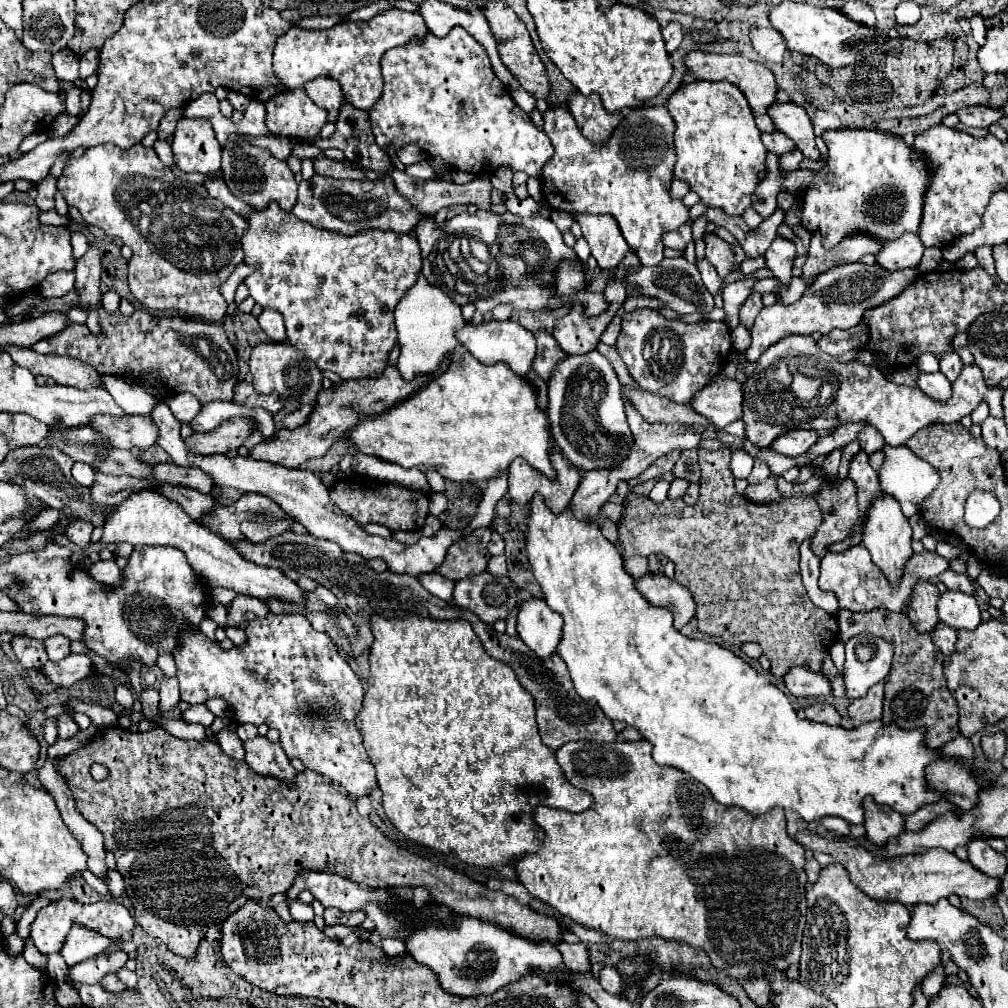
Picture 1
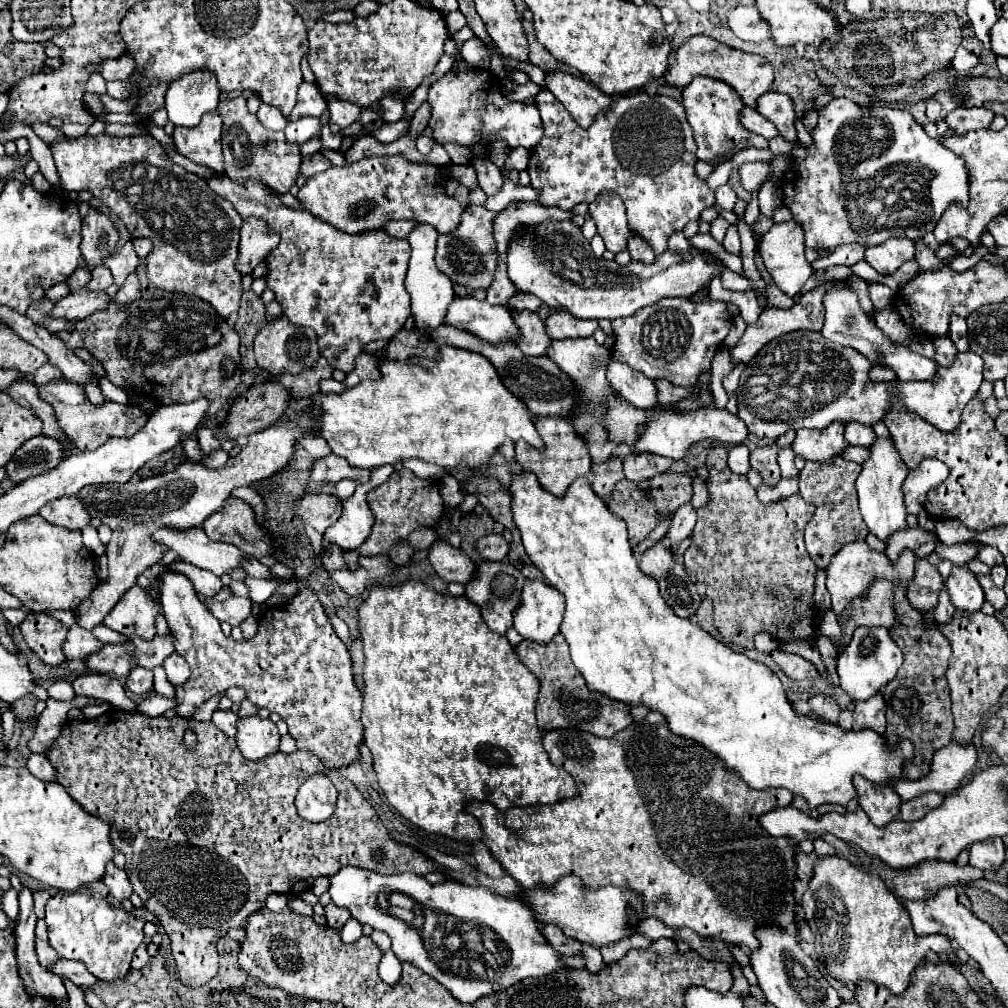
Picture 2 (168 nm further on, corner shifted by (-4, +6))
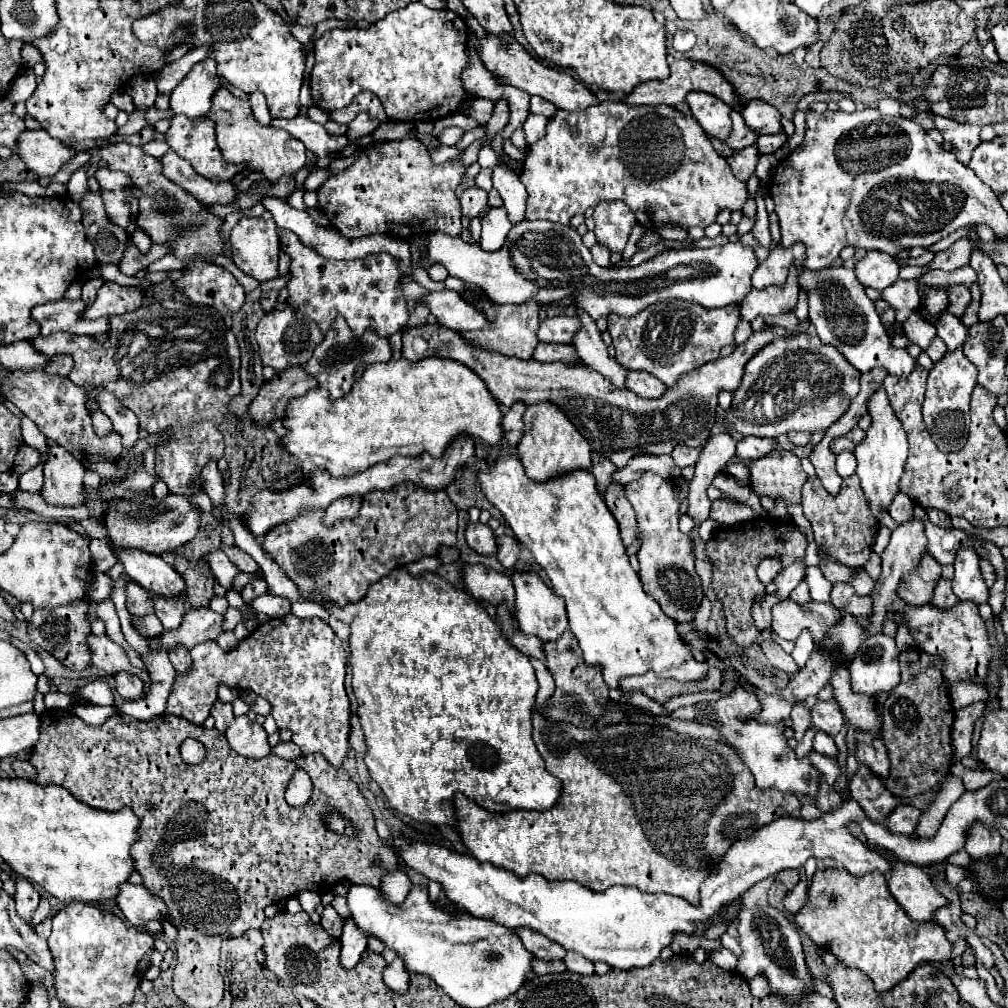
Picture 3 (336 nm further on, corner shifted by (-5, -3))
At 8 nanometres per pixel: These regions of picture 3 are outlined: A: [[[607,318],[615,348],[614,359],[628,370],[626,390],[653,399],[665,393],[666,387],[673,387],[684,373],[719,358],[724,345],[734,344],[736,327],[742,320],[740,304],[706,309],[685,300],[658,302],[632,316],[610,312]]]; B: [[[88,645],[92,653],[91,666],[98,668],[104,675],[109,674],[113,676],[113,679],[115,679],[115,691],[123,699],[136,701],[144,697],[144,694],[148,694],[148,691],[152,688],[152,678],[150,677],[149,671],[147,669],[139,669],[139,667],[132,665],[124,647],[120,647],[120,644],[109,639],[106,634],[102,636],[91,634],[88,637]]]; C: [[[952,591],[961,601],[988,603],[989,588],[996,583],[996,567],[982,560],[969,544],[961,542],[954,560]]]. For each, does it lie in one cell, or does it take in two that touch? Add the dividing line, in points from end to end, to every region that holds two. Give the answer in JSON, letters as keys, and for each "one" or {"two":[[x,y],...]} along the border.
{"A":{"two":[[628,371],[646,370],[666,386]]},"B":{"two":[[113,676],[118,671],[135,674],[141,681],[144,693]]},"C":{"two":[[981,559],[979,562],[980,571],[988,588]]}}

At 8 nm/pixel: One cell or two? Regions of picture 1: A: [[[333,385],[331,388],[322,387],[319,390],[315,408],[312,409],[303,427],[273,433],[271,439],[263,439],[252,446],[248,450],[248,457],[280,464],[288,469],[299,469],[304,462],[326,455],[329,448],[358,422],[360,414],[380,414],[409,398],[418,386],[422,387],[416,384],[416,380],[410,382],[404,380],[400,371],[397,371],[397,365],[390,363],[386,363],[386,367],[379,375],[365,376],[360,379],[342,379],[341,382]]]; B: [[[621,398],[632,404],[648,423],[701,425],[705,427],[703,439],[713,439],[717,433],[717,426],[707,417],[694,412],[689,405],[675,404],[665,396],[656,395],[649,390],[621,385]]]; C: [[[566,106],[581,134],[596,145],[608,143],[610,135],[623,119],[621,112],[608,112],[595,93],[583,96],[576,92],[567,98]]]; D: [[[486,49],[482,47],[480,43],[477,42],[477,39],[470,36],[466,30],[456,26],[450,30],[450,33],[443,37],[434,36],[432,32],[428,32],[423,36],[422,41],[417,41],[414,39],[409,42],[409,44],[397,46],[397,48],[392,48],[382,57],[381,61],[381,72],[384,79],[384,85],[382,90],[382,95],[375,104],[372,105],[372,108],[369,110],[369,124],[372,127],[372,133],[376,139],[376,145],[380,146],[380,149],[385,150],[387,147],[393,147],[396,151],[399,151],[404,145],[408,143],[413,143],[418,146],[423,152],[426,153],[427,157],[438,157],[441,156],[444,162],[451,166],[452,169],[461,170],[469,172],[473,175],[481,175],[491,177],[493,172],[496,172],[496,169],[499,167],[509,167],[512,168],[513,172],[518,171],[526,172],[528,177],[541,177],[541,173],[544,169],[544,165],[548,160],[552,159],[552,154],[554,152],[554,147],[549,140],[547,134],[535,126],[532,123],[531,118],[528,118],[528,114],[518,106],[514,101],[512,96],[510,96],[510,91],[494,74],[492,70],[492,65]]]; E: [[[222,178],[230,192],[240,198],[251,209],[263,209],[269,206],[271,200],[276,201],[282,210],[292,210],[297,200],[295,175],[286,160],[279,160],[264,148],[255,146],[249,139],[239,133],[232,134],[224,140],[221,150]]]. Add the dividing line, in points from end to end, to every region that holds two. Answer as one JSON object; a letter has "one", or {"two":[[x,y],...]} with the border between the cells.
{"A":"one","B":"one","C":"one","D":"one","E":"one"}

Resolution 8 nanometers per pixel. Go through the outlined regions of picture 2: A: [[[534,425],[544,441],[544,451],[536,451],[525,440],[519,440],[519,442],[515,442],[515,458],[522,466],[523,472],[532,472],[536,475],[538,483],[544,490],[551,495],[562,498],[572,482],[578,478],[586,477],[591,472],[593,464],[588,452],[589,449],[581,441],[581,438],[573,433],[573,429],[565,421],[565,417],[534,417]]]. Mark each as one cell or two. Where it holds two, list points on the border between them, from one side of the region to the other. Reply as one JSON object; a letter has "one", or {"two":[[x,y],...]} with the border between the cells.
{"A":"one"}

